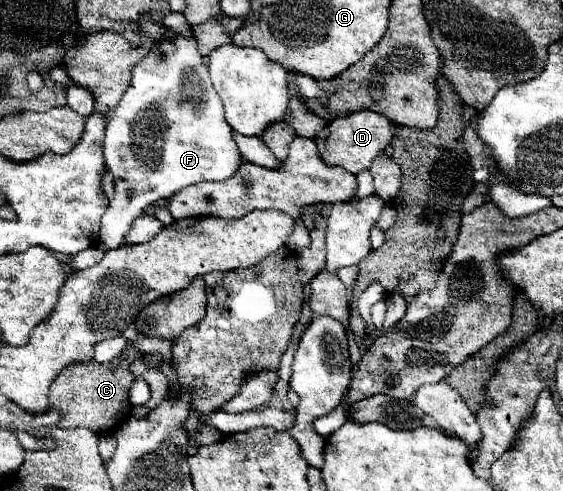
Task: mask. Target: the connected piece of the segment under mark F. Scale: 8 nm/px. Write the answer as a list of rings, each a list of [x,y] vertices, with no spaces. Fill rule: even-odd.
[[[169,30],[169,38],[149,50],[135,66],[127,92],[109,114],[103,156],[107,170],[115,178],[115,198],[101,218],[99,244],[103,250],[125,246],[131,224],[143,214],[145,206],[167,200],[197,182],[227,180],[239,170],[241,154],[233,142],[233,130],[225,120],[221,98],[197,50],[195,36],[181,36]],[[185,76],[185,84],[193,86],[183,100]]]

